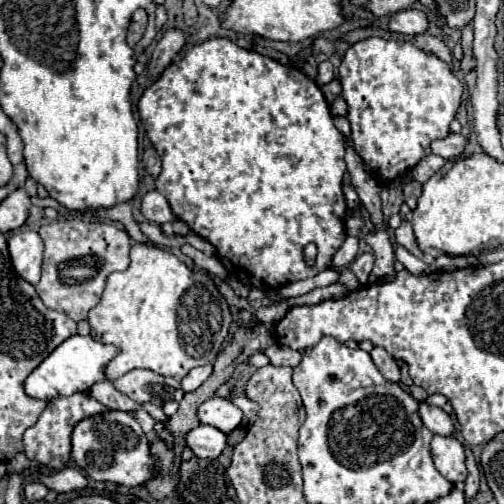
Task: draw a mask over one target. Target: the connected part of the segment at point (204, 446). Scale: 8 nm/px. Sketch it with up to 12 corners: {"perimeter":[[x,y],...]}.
{"perimeter":[[199,425],[187,445],[199,459],[217,459],[227,435]]}

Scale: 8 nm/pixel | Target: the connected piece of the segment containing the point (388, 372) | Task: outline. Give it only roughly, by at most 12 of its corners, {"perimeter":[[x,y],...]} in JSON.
{"perimeter":[[381,347],[371,357],[387,381],[399,383],[399,367],[395,359]]}

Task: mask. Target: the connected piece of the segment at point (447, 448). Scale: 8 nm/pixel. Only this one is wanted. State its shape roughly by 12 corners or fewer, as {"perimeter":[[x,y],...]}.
{"perimeter":[[433,435],[437,471],[451,483],[465,481],[465,453],[455,437]]}

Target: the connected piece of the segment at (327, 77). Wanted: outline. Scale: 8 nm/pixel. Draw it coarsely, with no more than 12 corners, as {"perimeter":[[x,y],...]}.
{"perimeter":[[323,61],[317,69],[317,85],[325,85],[335,77],[331,61]]}

